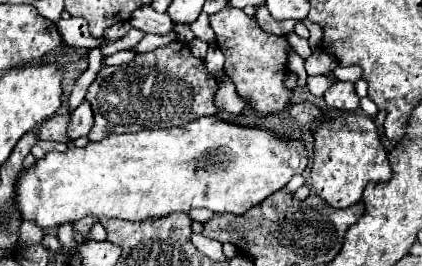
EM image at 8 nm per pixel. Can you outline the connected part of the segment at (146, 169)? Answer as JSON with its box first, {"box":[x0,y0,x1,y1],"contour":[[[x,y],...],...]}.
{"box":[17,116,307,228],"contour":[[[203,116],[187,126],[181,126],[181,128],[171,128],[171,130],[141,130],[141,132],[135,132],[135,134],[111,134],[99,142],[89,142],[85,148],[75,148],[71,146],[67,152],[49,152],[43,160],[37,160],[35,168],[29,168],[25,170],[21,176],[19,176],[19,182],[17,182],[17,206],[21,210],[21,216],[23,220],[33,220],[37,222],[41,228],[53,228],[53,226],[59,226],[59,224],[65,224],[65,222],[77,222],[81,220],[83,216],[87,214],[93,214],[95,218],[123,218],[123,220],[147,220],[147,218],[161,218],[161,216],[167,216],[171,212],[189,212],[191,208],[207,208],[215,214],[223,214],[223,212],[233,212],[237,216],[243,216],[249,208],[257,206],[259,202],[263,202],[265,198],[269,198],[271,194],[275,194],[277,190],[281,190],[293,174],[301,174],[305,168],[307,168],[307,148],[303,144],[301,138],[285,138],[277,132],[271,132],[271,130],[265,130],[265,128],[257,128],[257,126],[239,126],[239,124],[231,124],[231,122],[225,122],[217,116]]]}

